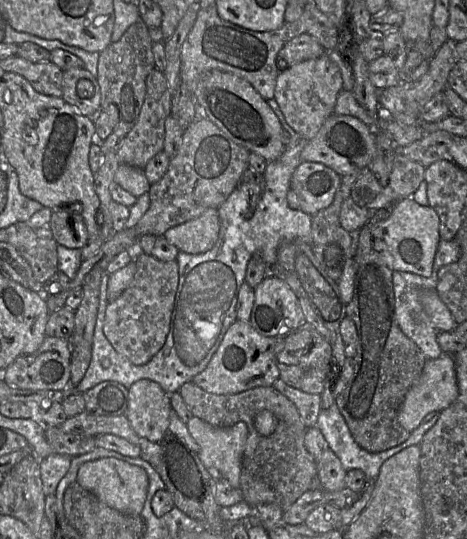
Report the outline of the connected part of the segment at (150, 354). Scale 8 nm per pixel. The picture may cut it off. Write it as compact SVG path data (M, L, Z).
M141 254L133 260L136 272L129 287L106 308L103 331L117 353L134 365L148 363L164 346L169 330L179 283L176 260L160 261Z

